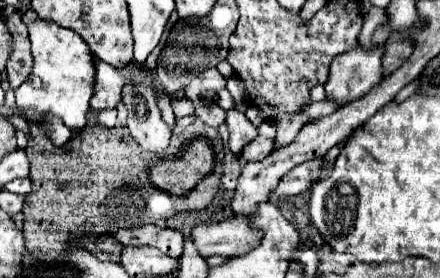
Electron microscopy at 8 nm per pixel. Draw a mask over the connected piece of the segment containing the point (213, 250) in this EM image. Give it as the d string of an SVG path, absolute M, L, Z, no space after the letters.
M246 217L198 223L192 229L192 239L204 259L210 255L244 255L244 251L260 243L260 235L248 227Z

